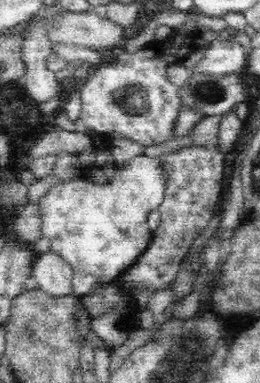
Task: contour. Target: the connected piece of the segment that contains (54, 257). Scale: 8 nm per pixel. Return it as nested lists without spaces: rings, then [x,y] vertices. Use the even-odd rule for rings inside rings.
[[[56,249],[42,252],[34,264],[34,278],[39,288],[52,296],[77,296],[74,291],[74,267]]]

